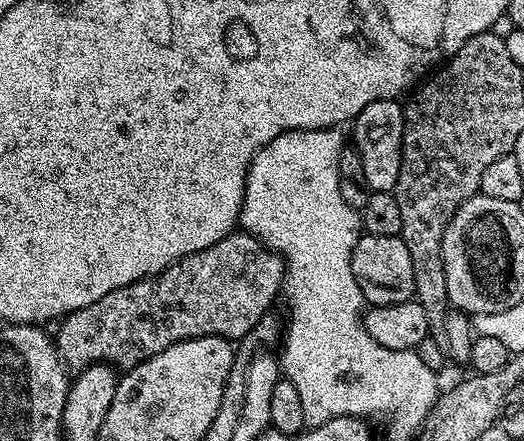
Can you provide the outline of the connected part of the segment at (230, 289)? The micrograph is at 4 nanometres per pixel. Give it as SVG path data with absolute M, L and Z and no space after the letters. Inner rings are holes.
M234 233L228 235L226 239L220 239L215 245L211 245L199 253L184 255L181 259L176 259L171 266L159 273L146 275L144 279L135 281L123 289L115 289L111 293L107 293L107 297L99 297L99 301L95 301L95 305L87 305L83 309L72 311L71 314L64 316L60 320L59 326L61 328L57 331L57 343L55 343L55 349L61 354L61 362L65 364L66 368L72 369L74 372L79 372L84 367L89 367L93 363L107 363L114 369L128 369L139 365L143 361L147 361L151 357L155 357L155 353L163 353L163 349L167 349L173 343L178 343L184 339L198 339L204 335L218 335L230 341L238 341L237 339L244 340L249 332L252 331L253 326L264 315L270 314L272 307L269 306L276 301L277 295L279 299L285 282L285 260L280 255L268 249L249 251L249 243L251 244L251 239L248 234Z

